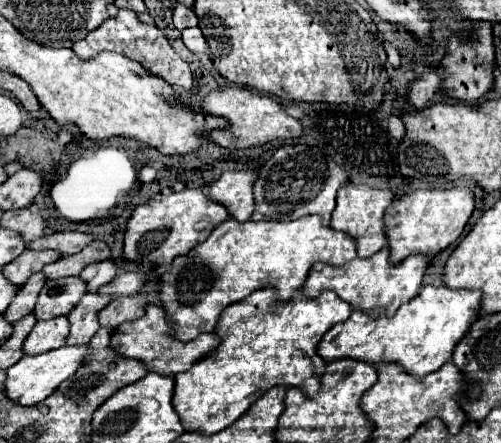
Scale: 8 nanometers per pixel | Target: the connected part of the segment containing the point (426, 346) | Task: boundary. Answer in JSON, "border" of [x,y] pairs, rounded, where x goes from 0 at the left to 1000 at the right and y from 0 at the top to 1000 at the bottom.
{"border":[[[846,646],[834,659],[834,668],[826,668],[818,682],[802,686],[782,718],[770,718],[766,709],[758,709],[754,718],[739,718],[727,704],[703,704],[691,727],[679,727],[655,745],[655,754],[635,777],[635,799],[651,817],[667,817],[667,813],[683,813],[683,808],[723,813],[723,817],[735,817],[747,826],[758,817],[790,817],[814,844],[826,844],[830,853],[846,853],[850,844],[870,840],[882,822],[902,813],[906,781],[930,754],[934,736],[954,718],[958,677],[962,677],[958,655],[902,655],[894,646]]]}

